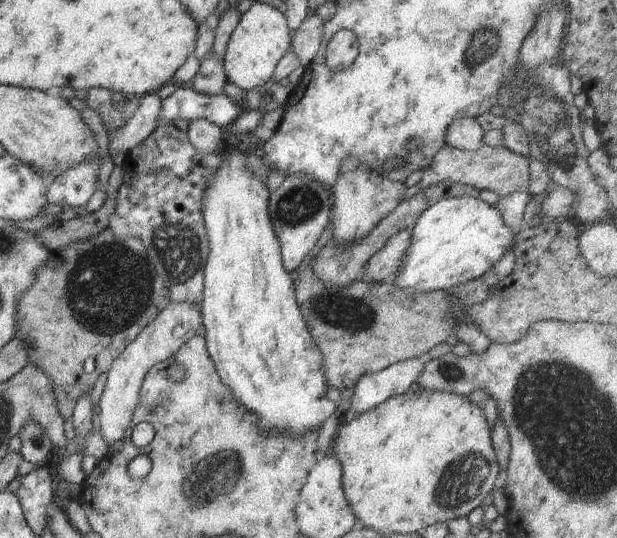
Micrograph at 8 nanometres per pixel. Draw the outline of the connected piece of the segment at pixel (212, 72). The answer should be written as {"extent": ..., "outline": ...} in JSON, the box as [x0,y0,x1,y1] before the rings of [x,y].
{"extent":[191,51,226,95],"outline":[[[209,51],[200,63],[201,67],[197,75],[191,80],[191,89],[195,89],[197,93],[203,93],[203,95],[221,95],[224,93],[226,76],[221,59],[215,57],[213,51]]]}

